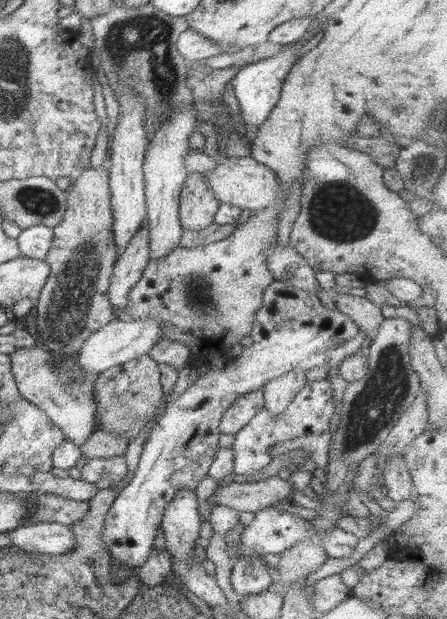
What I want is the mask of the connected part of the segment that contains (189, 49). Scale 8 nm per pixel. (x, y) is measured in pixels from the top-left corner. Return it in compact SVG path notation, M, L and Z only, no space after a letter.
M185 29L176 40L176 47L181 57L188 62L197 62L223 54L220 46L191 29Z

